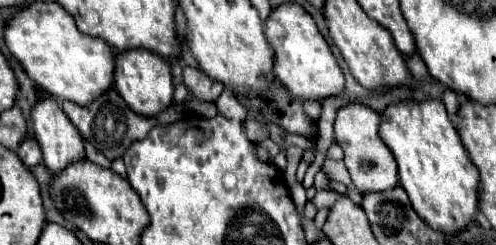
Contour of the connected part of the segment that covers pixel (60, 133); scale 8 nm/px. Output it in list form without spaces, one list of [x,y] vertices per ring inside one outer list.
[[[53,98],[39,100],[31,112],[35,138],[43,150],[43,162],[51,174],[63,172],[69,164],[85,160],[81,134]]]

